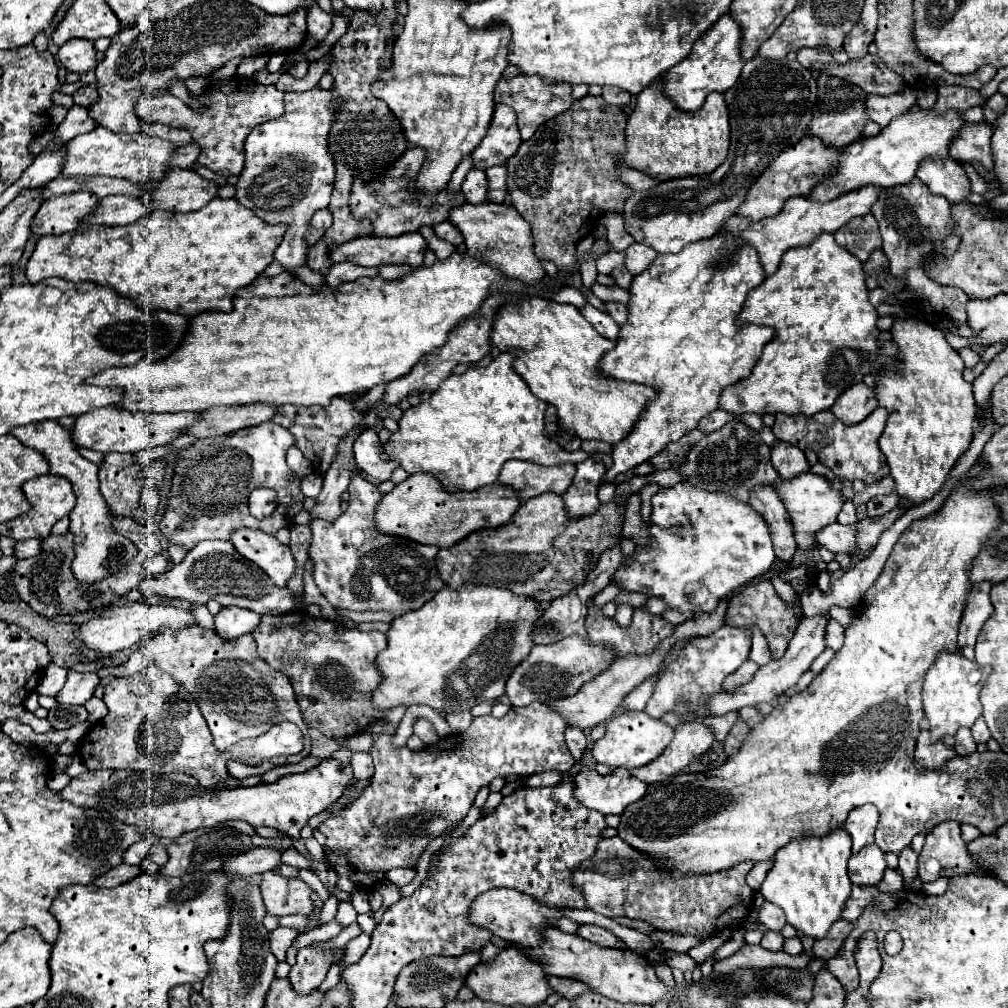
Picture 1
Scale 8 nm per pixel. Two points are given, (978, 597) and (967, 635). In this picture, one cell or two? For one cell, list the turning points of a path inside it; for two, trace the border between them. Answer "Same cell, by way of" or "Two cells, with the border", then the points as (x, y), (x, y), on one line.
Same cell, by way of (983, 611)

